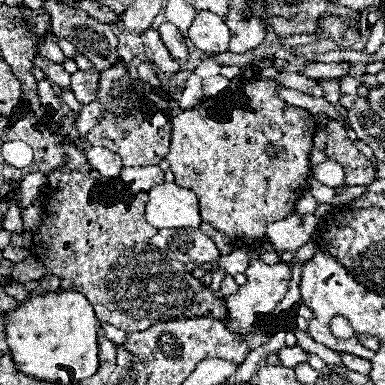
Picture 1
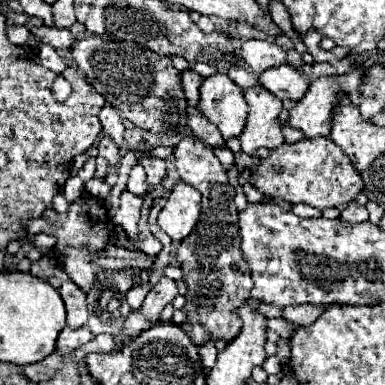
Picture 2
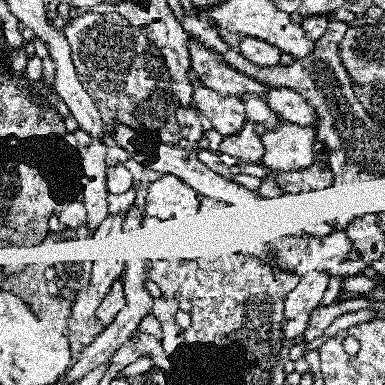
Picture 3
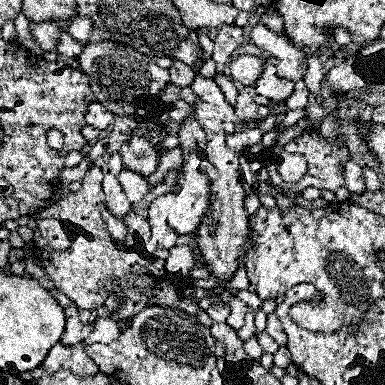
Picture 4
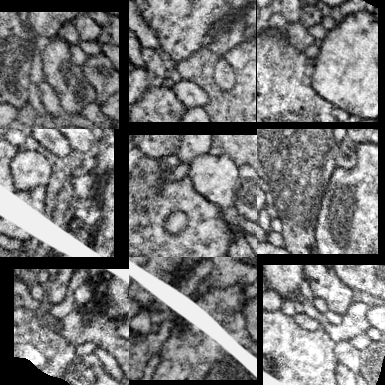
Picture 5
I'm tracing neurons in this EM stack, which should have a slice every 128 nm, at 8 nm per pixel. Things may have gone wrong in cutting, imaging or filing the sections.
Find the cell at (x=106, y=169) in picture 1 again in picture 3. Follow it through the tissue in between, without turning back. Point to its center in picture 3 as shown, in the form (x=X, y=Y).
(x=113, y=337)

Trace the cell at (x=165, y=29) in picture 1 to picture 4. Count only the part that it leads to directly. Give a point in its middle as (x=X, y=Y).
(x=217, y=116)

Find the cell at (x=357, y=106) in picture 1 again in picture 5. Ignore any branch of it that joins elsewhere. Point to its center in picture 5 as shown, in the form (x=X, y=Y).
(x=87, y=374)

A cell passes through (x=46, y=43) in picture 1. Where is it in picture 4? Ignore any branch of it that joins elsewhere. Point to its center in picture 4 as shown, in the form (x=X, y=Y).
(x=45, y=34)

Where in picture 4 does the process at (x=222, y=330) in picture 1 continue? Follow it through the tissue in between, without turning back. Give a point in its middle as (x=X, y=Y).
(x=169, y=354)

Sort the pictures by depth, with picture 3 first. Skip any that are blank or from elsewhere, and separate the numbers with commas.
3, 2, 4, 5, 1

